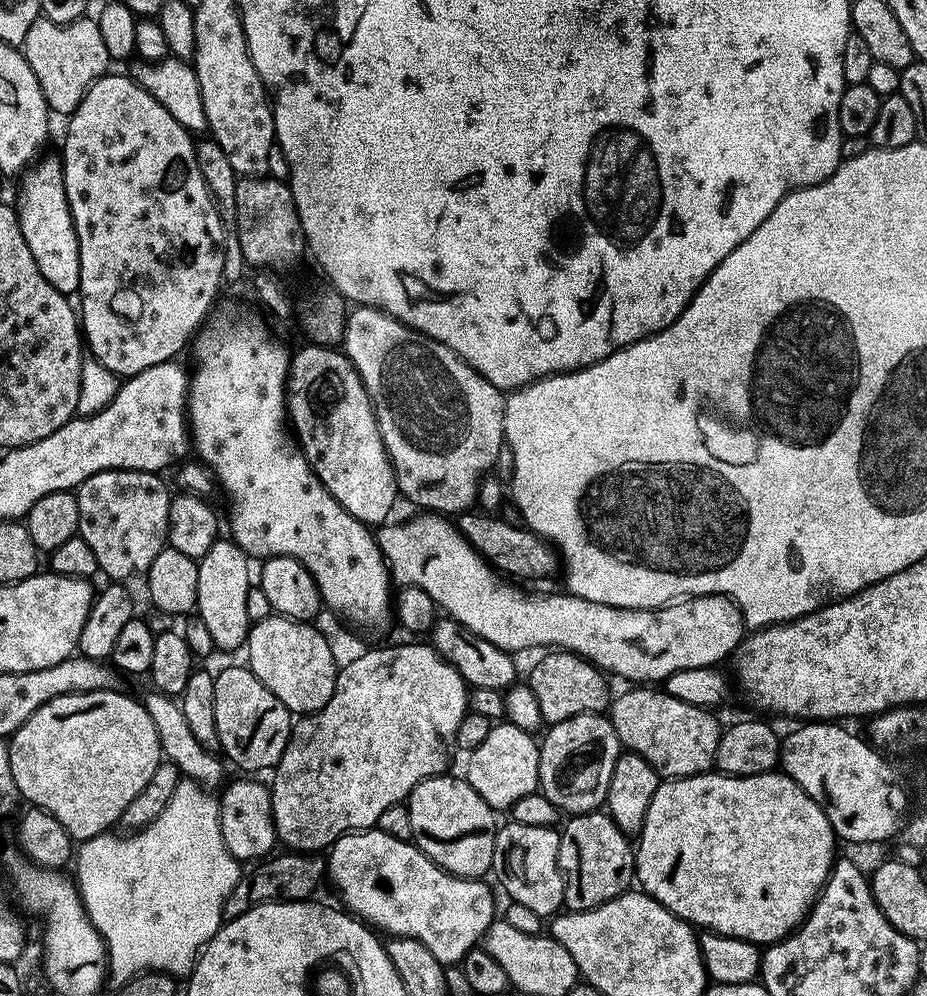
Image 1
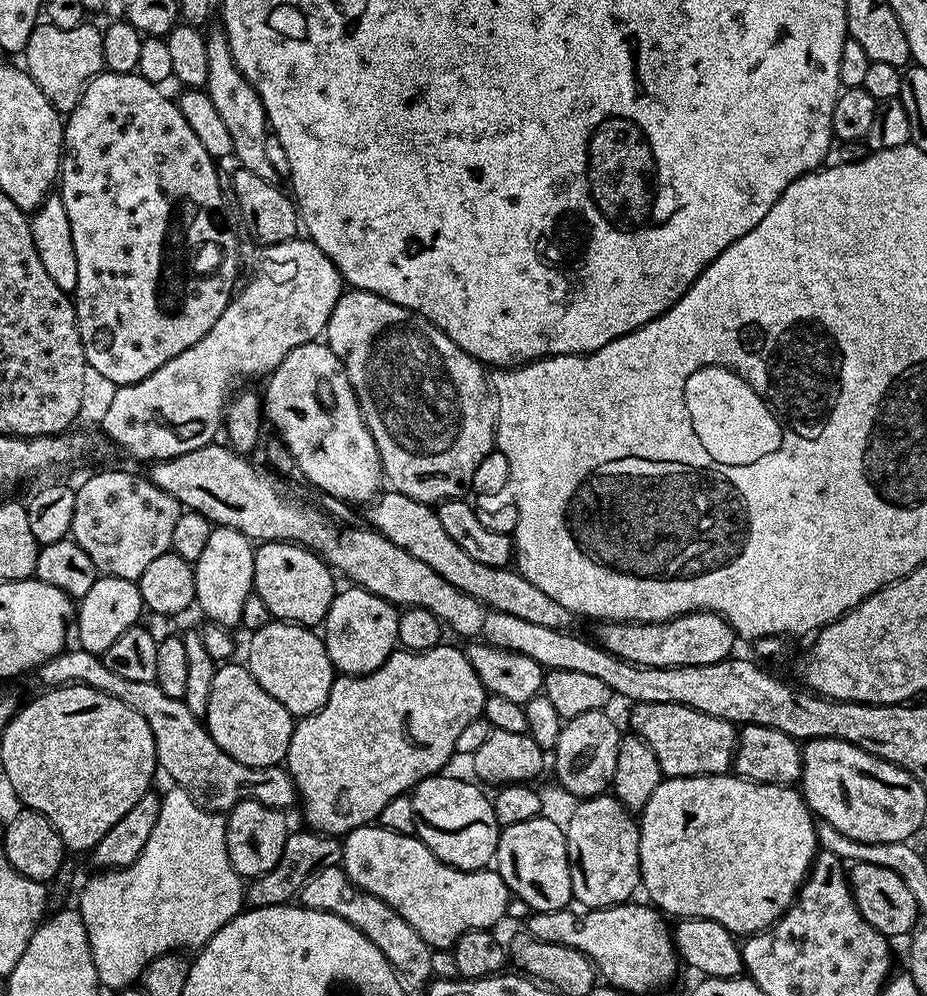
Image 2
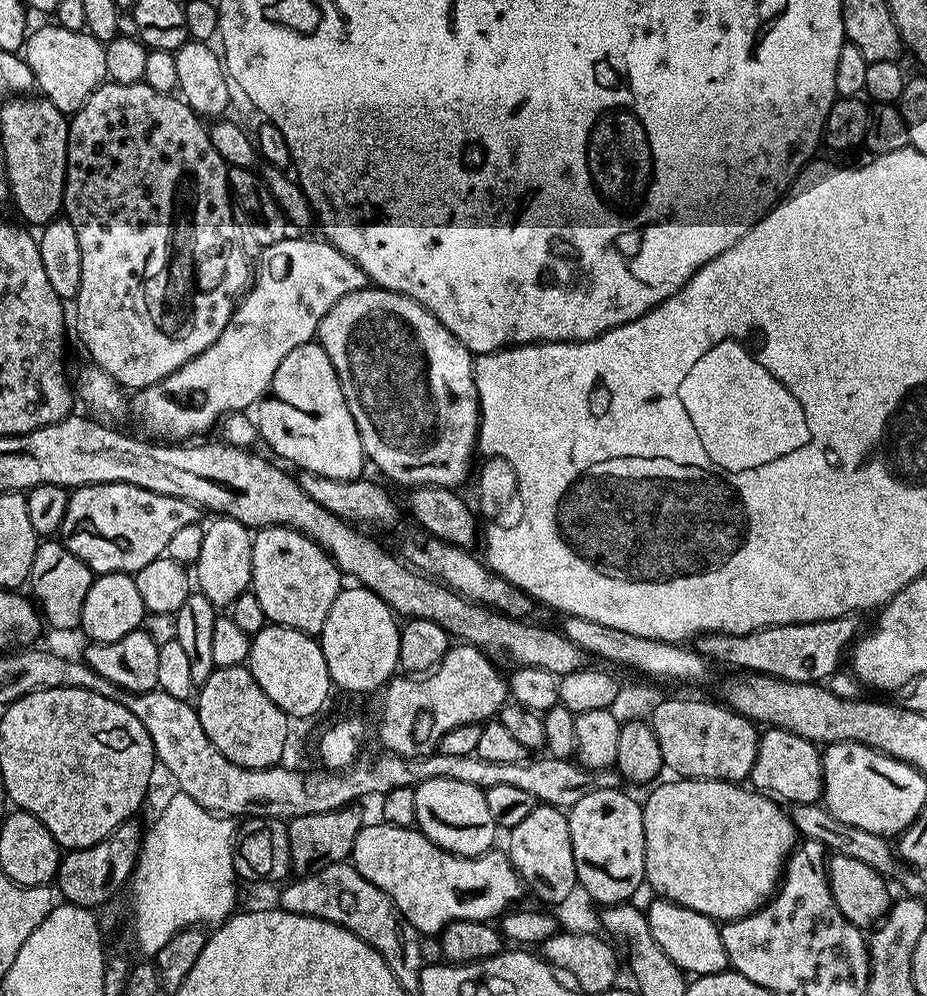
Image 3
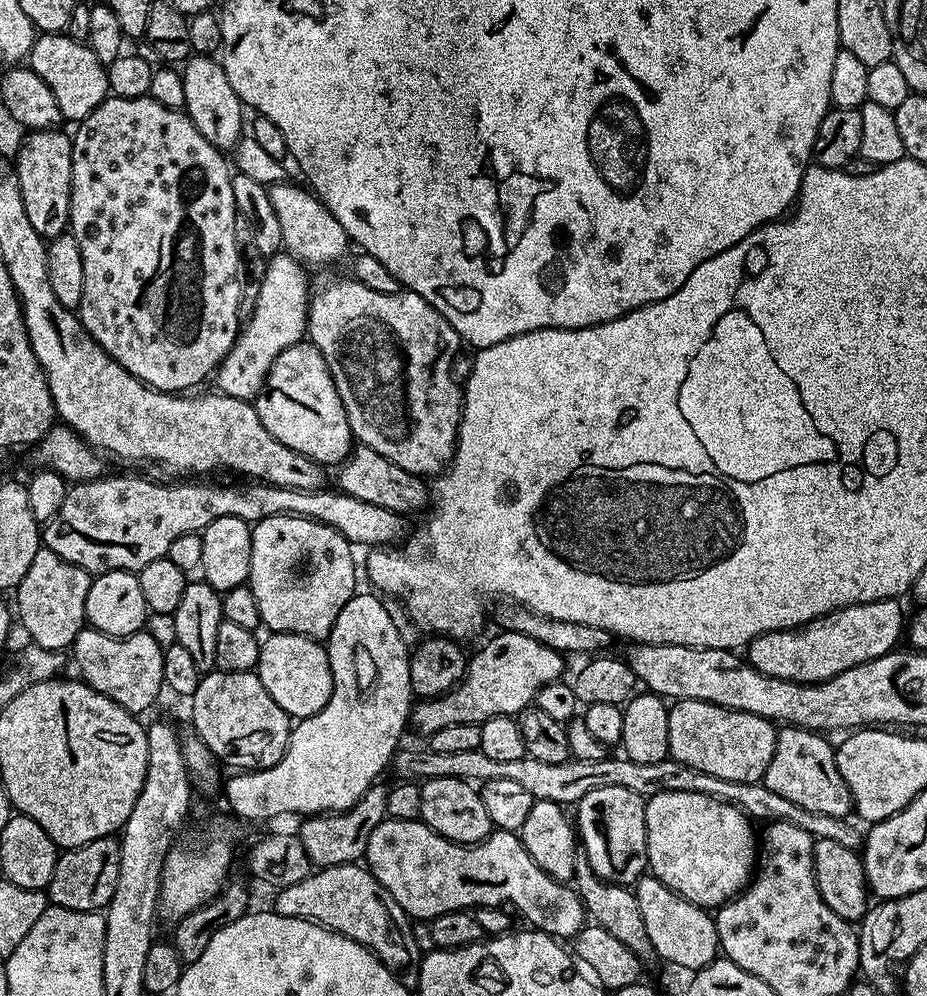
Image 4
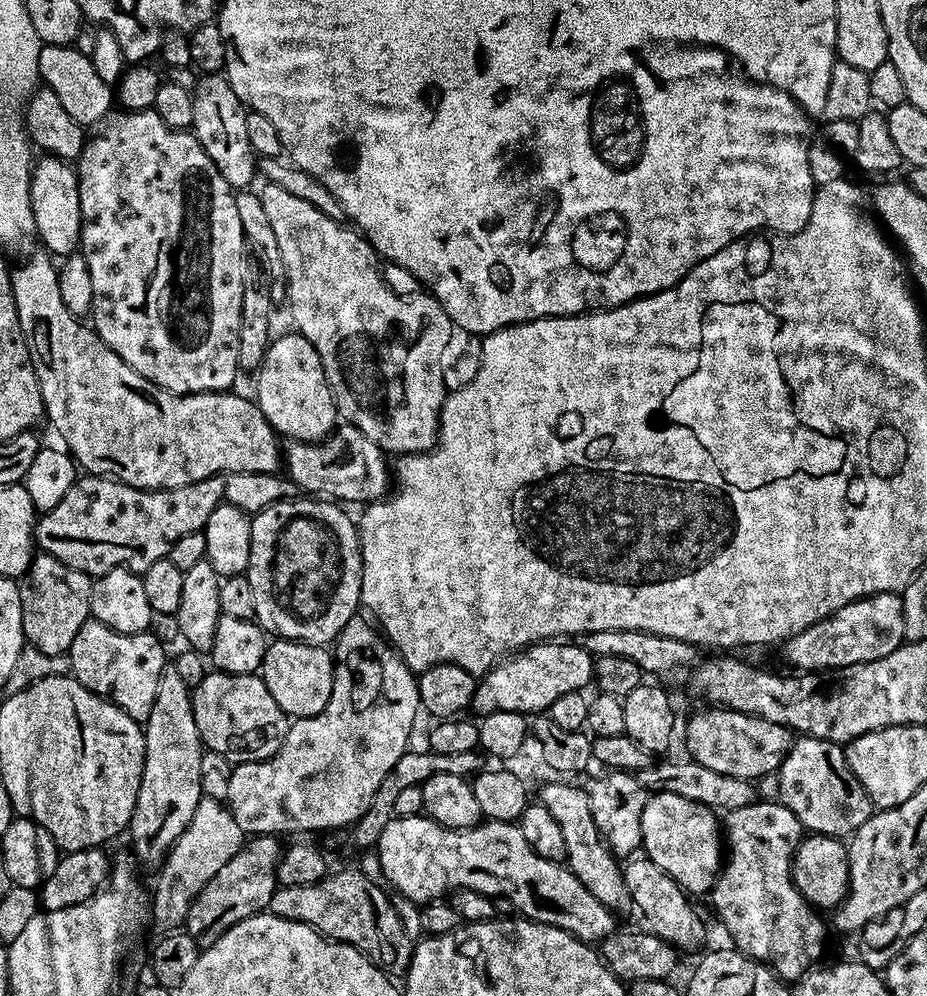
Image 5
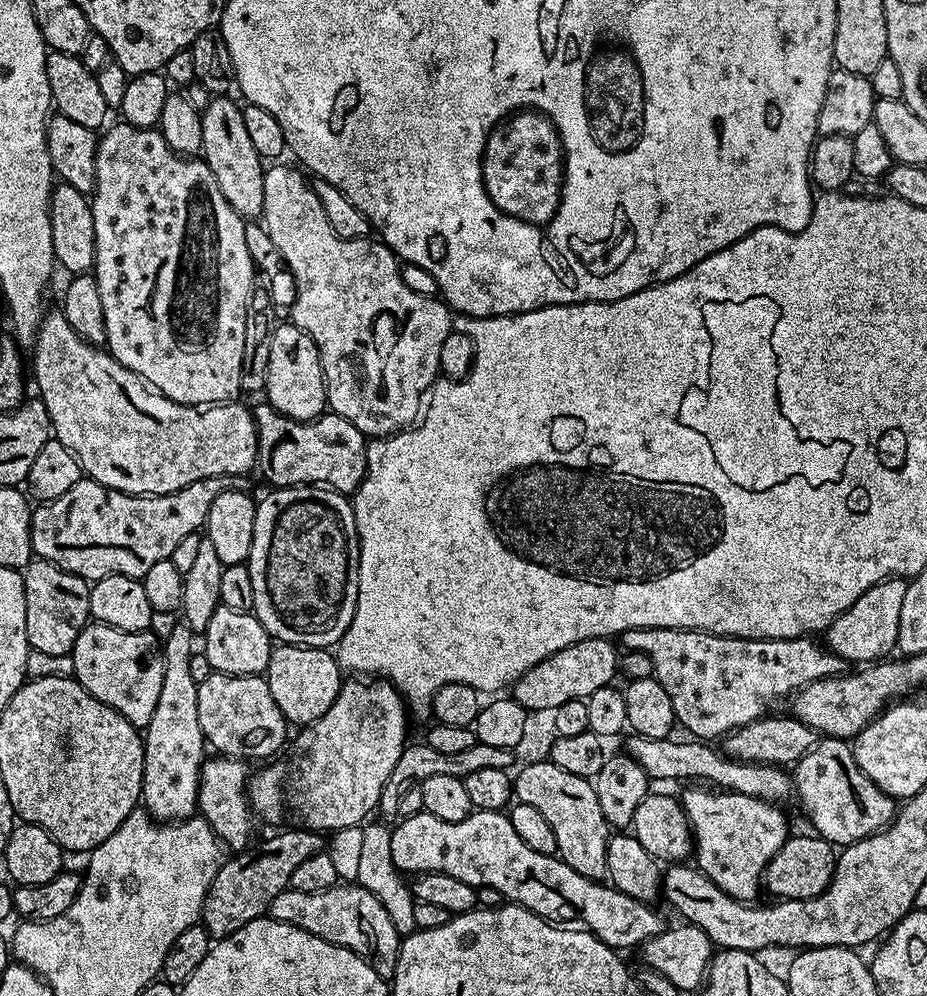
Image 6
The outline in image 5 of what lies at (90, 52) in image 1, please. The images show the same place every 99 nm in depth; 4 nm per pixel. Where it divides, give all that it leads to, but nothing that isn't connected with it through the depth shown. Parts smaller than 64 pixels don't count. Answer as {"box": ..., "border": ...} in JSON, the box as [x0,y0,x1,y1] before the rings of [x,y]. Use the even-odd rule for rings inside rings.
{"box":[38,44,114,126],"border":[[[46,44],[38,54],[38,70],[41,81],[54,94],[58,94],[58,102],[74,122],[85,126],[95,126],[103,116],[107,116],[114,108],[114,88],[98,78],[90,56],[82,54],[75,46],[66,44]]]}

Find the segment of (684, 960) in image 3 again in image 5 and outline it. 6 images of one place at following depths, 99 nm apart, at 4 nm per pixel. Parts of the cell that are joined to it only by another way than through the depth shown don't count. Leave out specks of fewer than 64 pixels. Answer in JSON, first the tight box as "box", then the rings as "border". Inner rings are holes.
{"box":[623,854,704,950],"border":[[[640,854],[629,859],[623,865],[624,877],[626,878],[626,890],[630,890],[635,911],[644,915],[647,931],[662,938],[666,943],[677,950],[683,948],[696,948],[704,940],[704,920],[696,913],[696,908],[691,904],[689,893],[670,878],[647,856]]]}

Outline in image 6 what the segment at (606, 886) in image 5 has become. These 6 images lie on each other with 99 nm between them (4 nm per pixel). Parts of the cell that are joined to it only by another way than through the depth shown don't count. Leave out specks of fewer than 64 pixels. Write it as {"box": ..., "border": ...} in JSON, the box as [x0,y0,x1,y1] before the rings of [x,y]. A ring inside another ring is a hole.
{"box":[514,758,610,882],"border":[[[548,758],[536,760],[520,773],[515,773],[514,796],[519,803],[534,806],[534,810],[541,812],[546,822],[550,822],[560,859],[591,880],[600,882],[607,877],[606,850],[610,825],[602,814],[602,806],[598,806],[596,786],[589,777],[570,774]]]}

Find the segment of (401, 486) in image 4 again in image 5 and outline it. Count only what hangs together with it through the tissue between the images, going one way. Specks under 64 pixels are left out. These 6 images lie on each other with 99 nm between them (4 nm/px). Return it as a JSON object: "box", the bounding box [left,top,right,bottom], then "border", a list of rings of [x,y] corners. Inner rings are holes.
{"box":[282,423,389,506],"border":[[[341,423],[331,436],[326,436],[319,442],[288,440],[282,448],[282,464],[286,475],[300,487],[301,493],[315,494],[317,497],[343,502],[345,505],[367,506],[389,495],[388,460],[389,457],[383,450],[370,442],[370,438],[362,434],[362,430],[345,423]]]}

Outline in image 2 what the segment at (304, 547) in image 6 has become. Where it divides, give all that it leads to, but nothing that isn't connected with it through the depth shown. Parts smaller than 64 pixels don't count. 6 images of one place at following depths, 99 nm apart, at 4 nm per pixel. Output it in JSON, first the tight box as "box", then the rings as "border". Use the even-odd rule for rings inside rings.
{"box":[252,540,338,626],"border":[[[282,540],[261,543],[255,553],[252,587],[262,602],[266,602],[266,610],[270,610],[272,620],[305,626],[323,625],[330,602],[338,591],[338,585],[332,581],[333,569],[310,549]]]}

